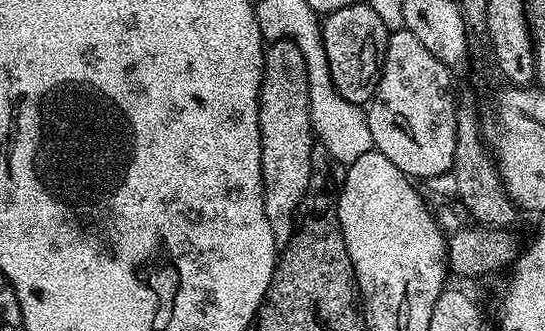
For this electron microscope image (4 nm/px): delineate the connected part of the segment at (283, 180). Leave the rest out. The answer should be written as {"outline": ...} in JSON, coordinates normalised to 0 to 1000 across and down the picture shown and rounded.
{"outline":[[[505,118],[483,172],[483,236],[473,320],[473,372],[479,387],[479,532],[484,647],[499,689],[501,725],[516,749],[532,731],[547,622],[571,571],[572,447],[580,420],[571,387],[571,338],[565,314],[563,187],[550,145],[534,118]]]}

